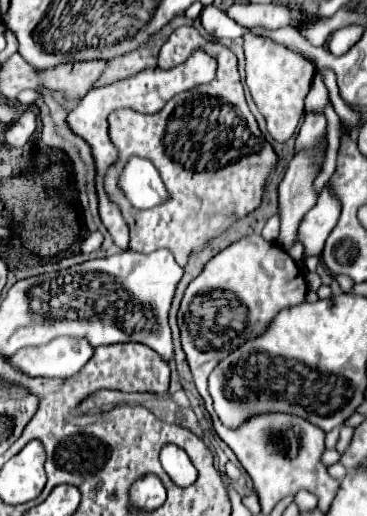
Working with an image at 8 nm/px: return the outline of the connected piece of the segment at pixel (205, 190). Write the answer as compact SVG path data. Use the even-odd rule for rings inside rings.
M193 26L180 27L162 47L158 67L168 69L180 65L197 49L200 41L218 61L218 73L212 83L176 95L154 115L116 109L108 117L108 135L118 147L118 161L106 171L104 189L110 187L118 165L136 155L154 163L170 195L166 203L146 211L120 205L130 227L130 251L152 253L156 249L170 249L180 265L186 265L192 249L204 247L210 239L224 233L234 217L240 219L260 205L266 177L278 159L248 109L238 59L226 45L206 41Z

